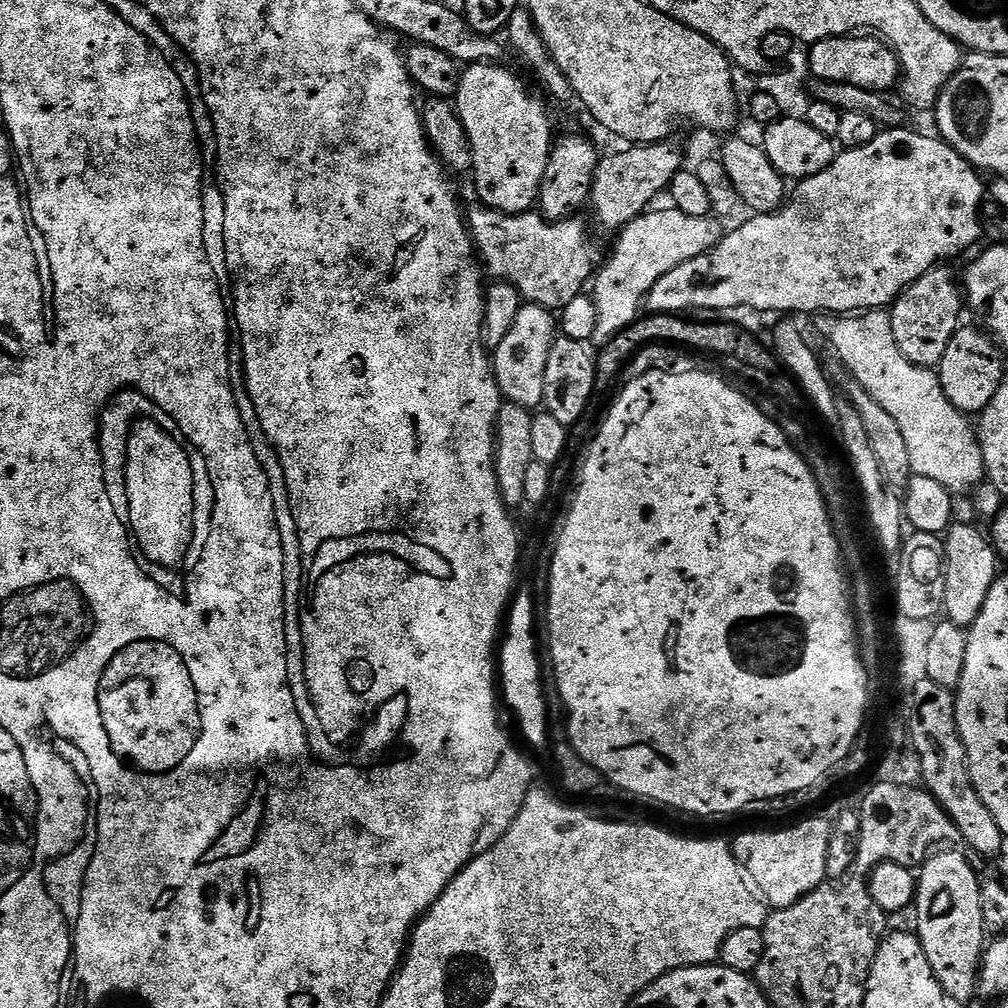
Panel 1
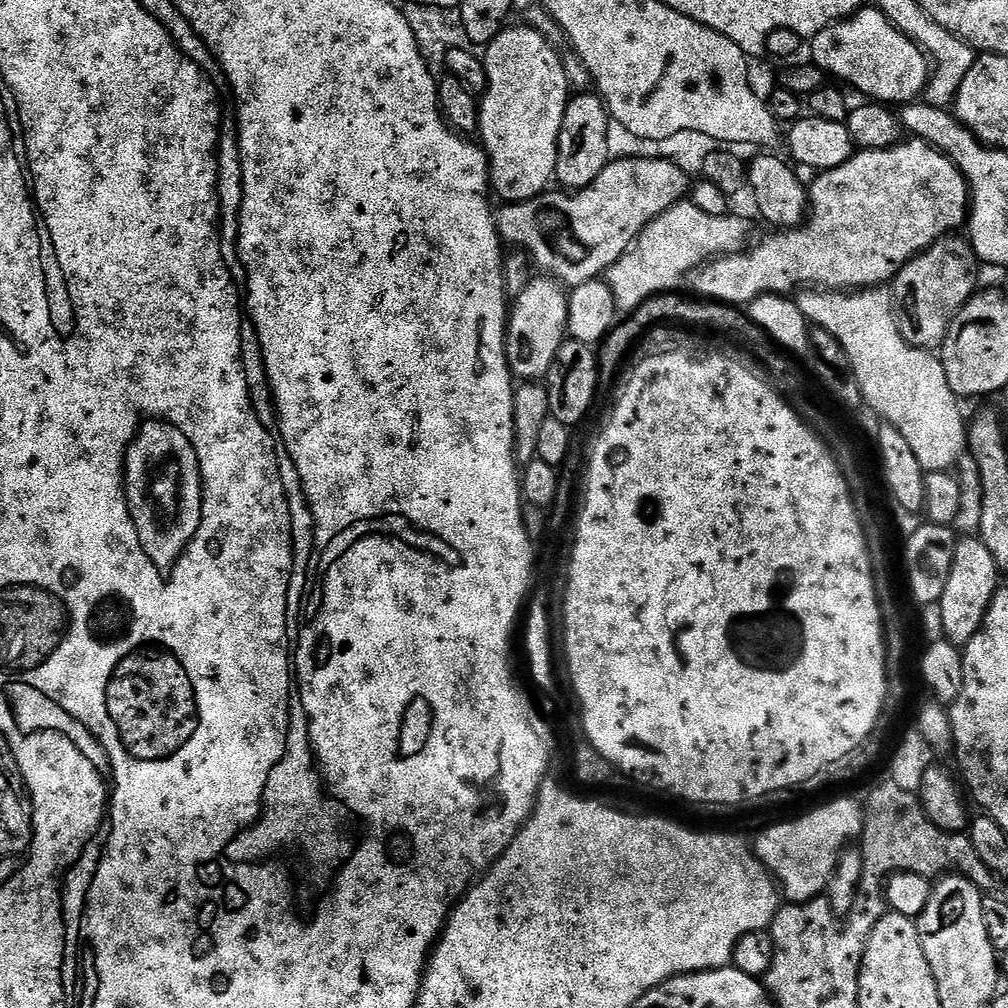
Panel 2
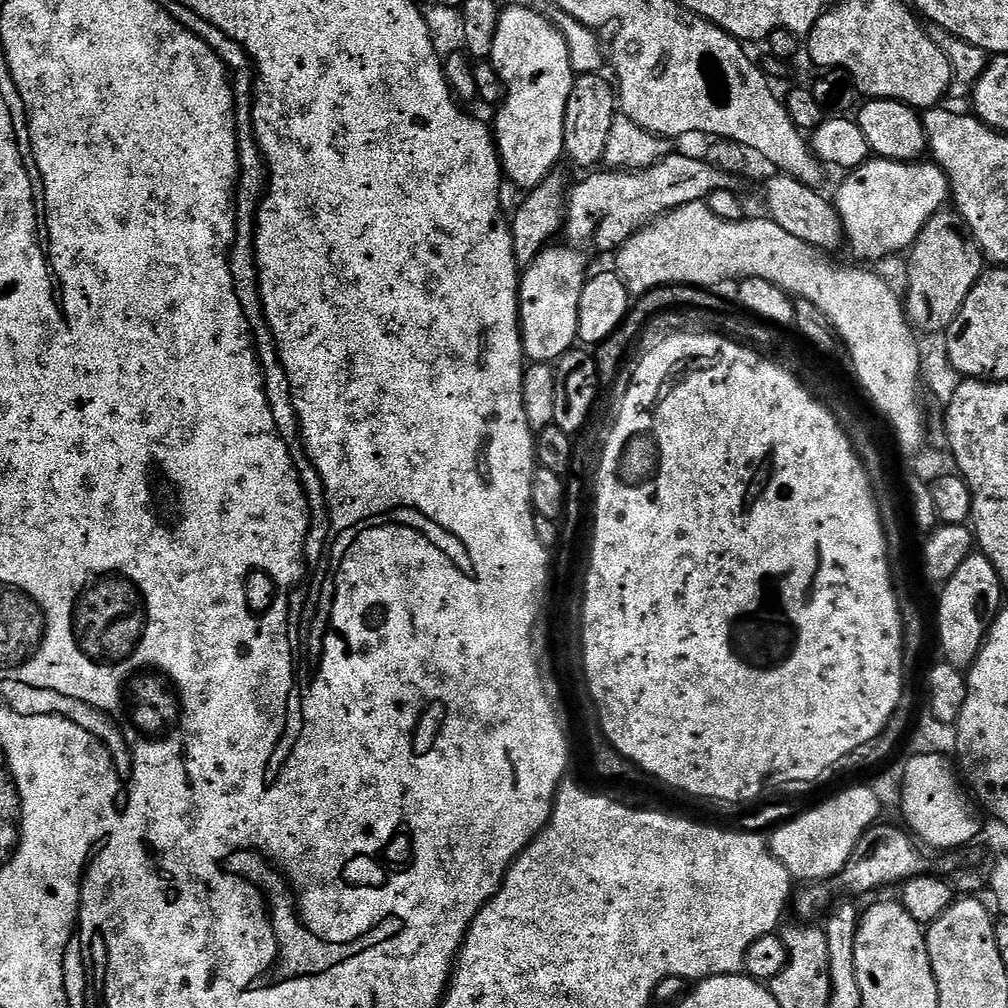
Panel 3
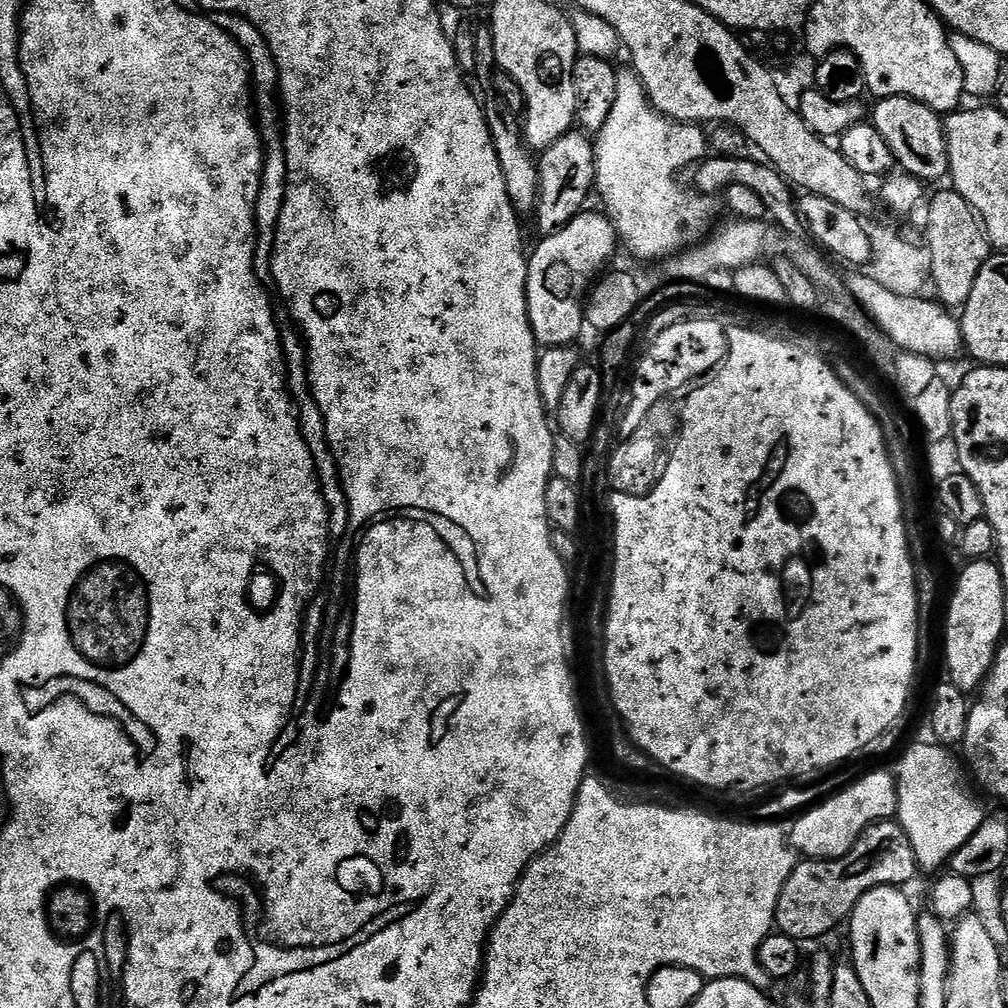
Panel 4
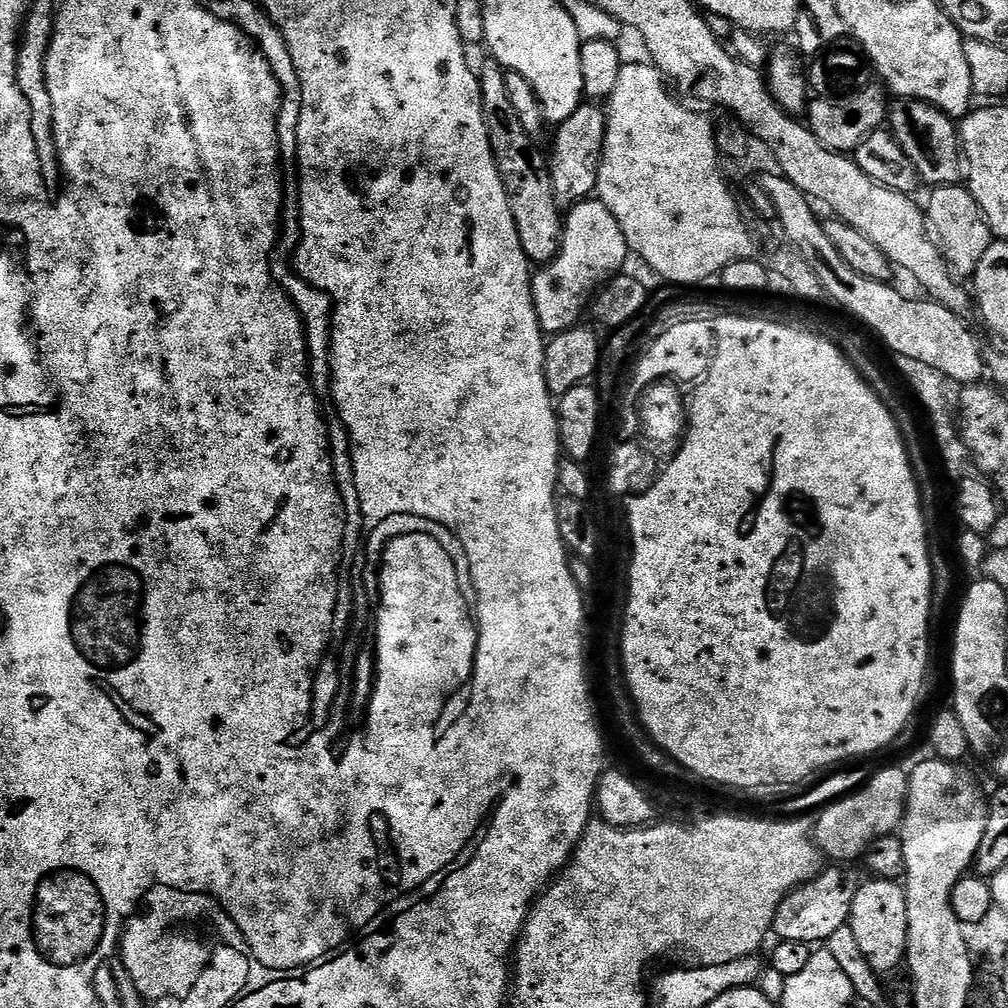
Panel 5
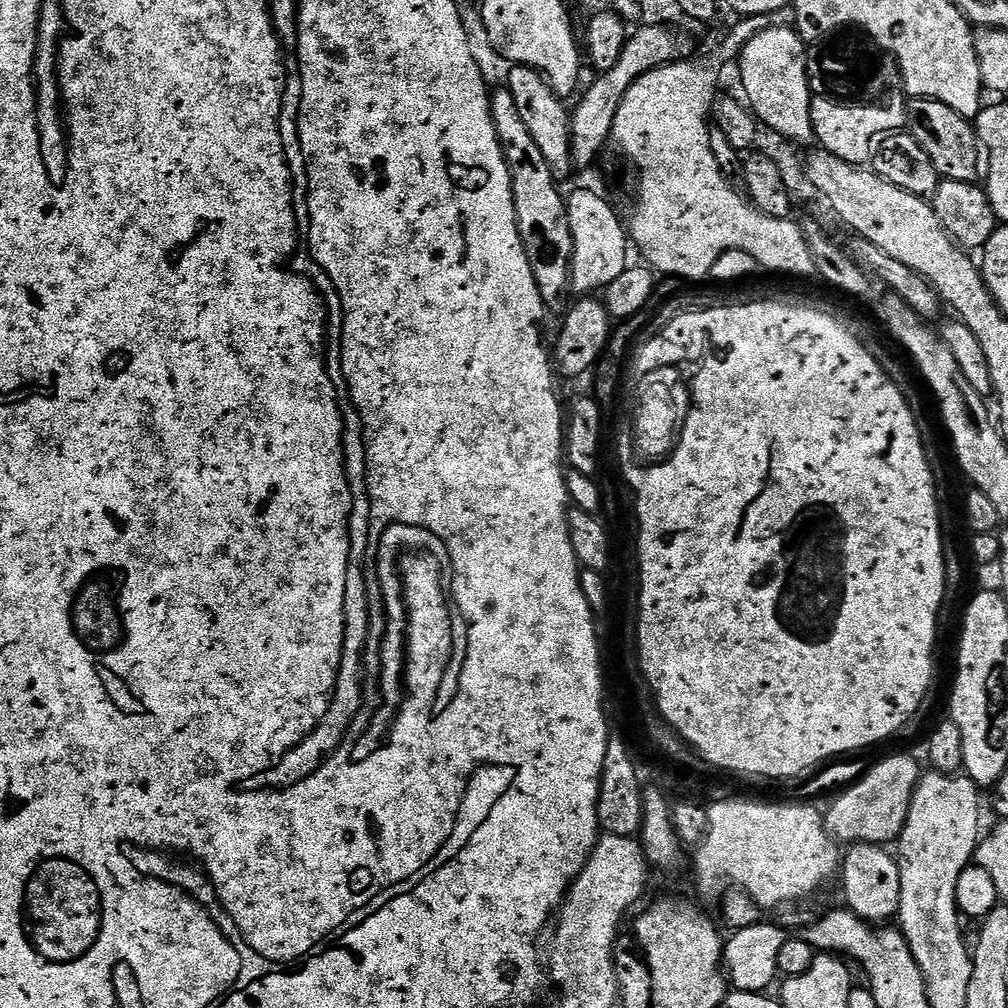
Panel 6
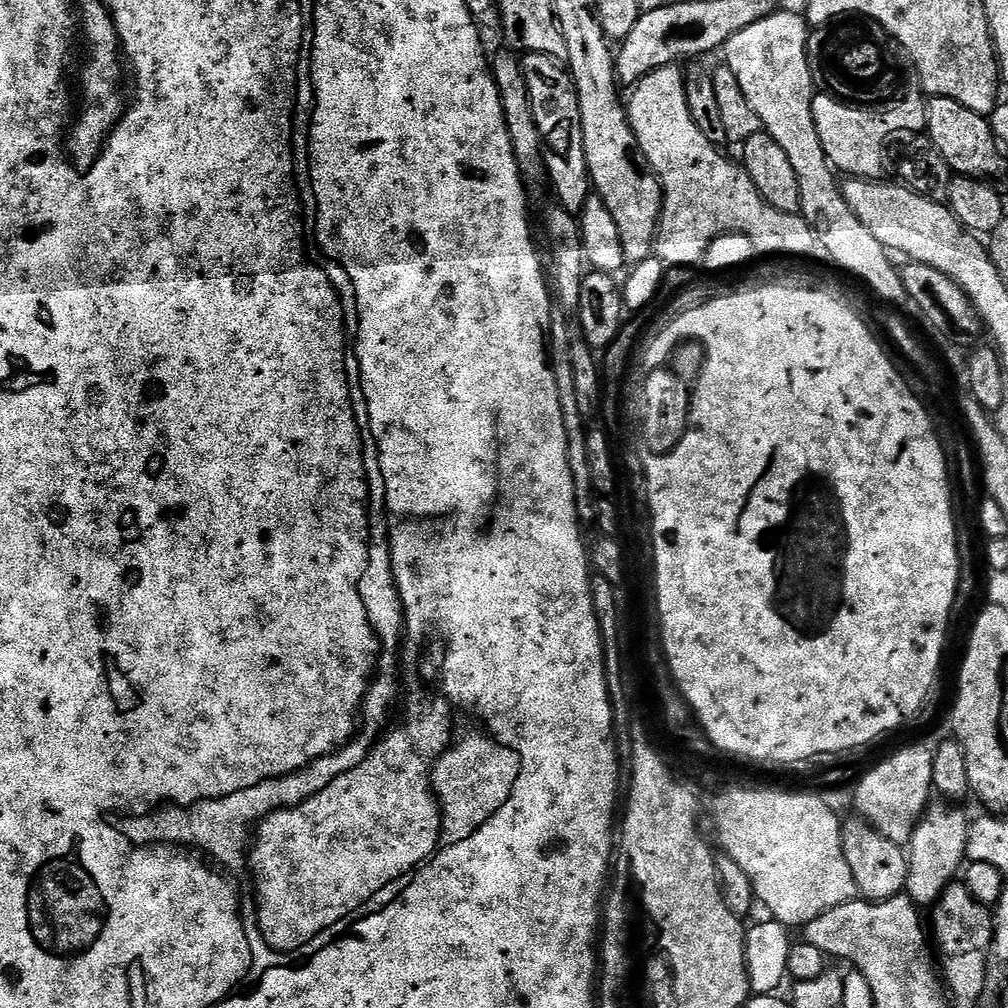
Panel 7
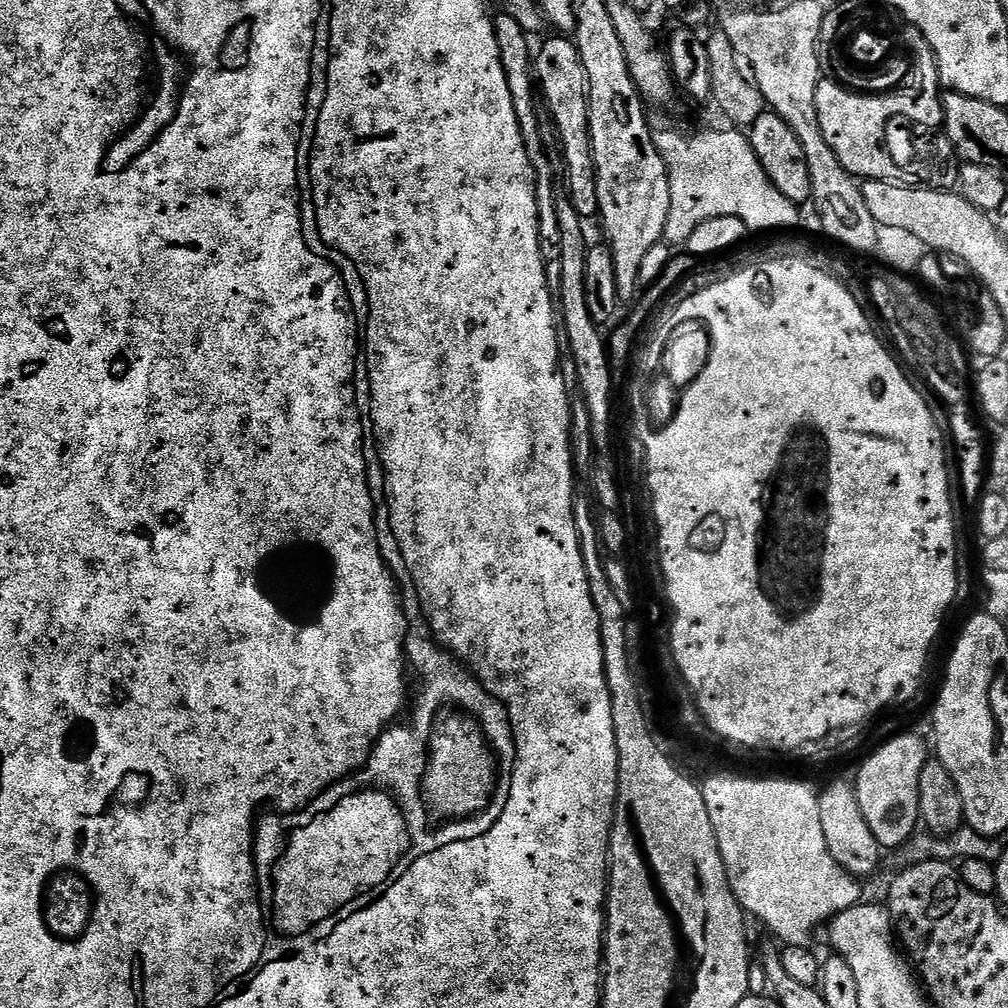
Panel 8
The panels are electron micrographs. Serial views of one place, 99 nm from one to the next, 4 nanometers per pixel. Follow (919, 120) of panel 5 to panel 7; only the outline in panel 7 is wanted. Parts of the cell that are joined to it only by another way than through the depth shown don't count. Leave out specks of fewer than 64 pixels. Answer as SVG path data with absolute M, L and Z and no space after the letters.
M933 96L927 101L927 135L931 136L934 146L946 158L957 176L975 176L977 178L996 178L1004 168L1004 156L996 134L992 130L989 117L980 116L974 110L964 108L945 96Z

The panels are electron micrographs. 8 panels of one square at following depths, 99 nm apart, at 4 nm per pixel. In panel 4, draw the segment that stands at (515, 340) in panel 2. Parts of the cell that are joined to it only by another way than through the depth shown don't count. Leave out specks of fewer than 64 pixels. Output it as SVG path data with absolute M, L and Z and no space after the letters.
M581 212L557 232L545 235L528 256L528 317L537 345L544 348L577 343L580 331L586 328L585 297L597 277L609 267L616 248L618 252L616 227L607 215L597 212Z

